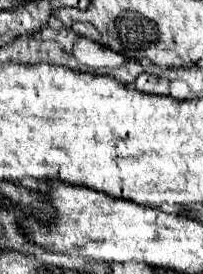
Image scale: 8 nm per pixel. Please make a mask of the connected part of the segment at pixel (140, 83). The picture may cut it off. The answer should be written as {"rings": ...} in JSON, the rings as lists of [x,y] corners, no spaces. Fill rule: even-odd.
{"rings":[[[140,74],[134,80],[134,88],[144,92],[144,94],[158,94],[158,96],[168,96],[168,80],[154,76],[154,74]]]}

